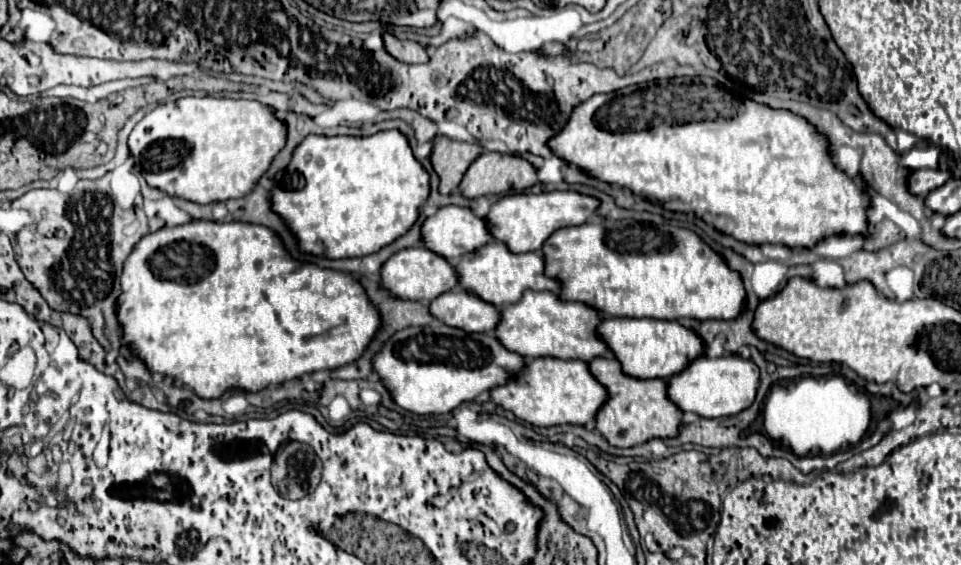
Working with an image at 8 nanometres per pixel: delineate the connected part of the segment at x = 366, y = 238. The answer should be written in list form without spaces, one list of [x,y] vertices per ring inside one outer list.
[[[399,130],[373,136],[307,136],[293,152],[293,160],[271,190],[273,210],[287,220],[299,240],[301,252],[327,258],[367,256],[403,236],[419,218],[419,208],[429,198],[429,172],[413,156],[409,140]]]

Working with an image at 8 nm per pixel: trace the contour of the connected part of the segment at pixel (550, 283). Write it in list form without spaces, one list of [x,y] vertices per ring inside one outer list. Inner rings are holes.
[[[493,240],[485,244],[483,248],[465,254],[457,262],[461,286],[483,298],[485,302],[495,304],[497,308],[511,306],[523,298],[523,290],[551,290],[557,292],[561,290],[561,280],[551,278],[545,274],[545,258],[541,252],[525,252],[525,254],[515,254],[507,248],[507,244]]]

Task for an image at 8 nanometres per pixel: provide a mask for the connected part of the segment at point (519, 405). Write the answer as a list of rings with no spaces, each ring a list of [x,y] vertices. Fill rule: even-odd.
[[[535,358],[529,362],[517,378],[511,378],[505,386],[491,390],[493,402],[511,410],[517,418],[533,426],[559,426],[559,424],[587,424],[595,418],[595,410],[607,402],[607,390],[591,378],[587,362],[583,360],[559,360],[559,358]]]

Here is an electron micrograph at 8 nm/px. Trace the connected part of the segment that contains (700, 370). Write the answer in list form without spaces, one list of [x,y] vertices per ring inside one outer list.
[[[701,356],[693,360],[681,374],[667,380],[669,398],[683,410],[695,412],[703,418],[725,418],[747,410],[759,390],[759,366],[753,360],[743,360],[737,356],[707,358]]]

